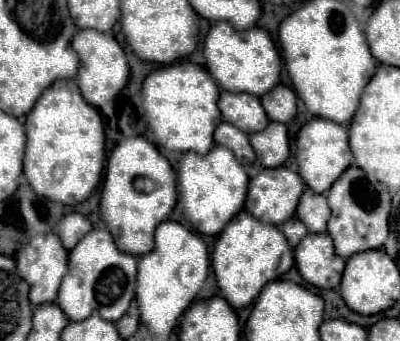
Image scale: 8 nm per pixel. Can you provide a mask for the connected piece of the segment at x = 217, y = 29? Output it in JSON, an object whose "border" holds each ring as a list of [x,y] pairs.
{"border":[[[217,21],[205,37],[203,55],[205,55],[211,77],[215,77],[217,85],[225,91],[251,93],[261,97],[263,93],[271,91],[280,82],[282,57],[280,53],[277,53],[267,31],[259,27],[237,33],[227,21]]]}

